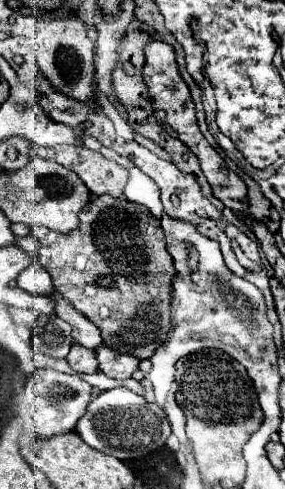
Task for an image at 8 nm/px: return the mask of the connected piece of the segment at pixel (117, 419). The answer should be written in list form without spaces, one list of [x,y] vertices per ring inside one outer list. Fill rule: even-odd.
[[[125,388],[105,390],[97,398],[93,398],[89,402],[85,416],[81,416],[81,420],[77,422],[75,430],[91,448],[115,456],[119,460],[145,456],[161,448],[171,434],[171,426],[167,422],[163,408],[147,402],[143,396],[133,394]]]

